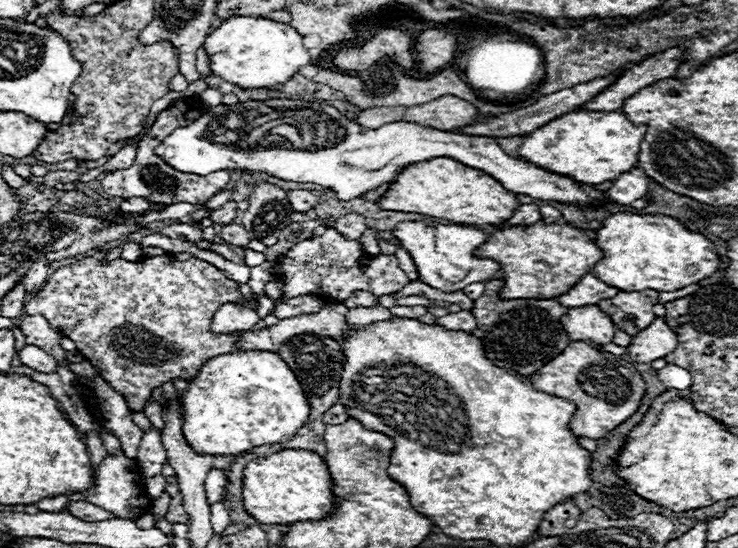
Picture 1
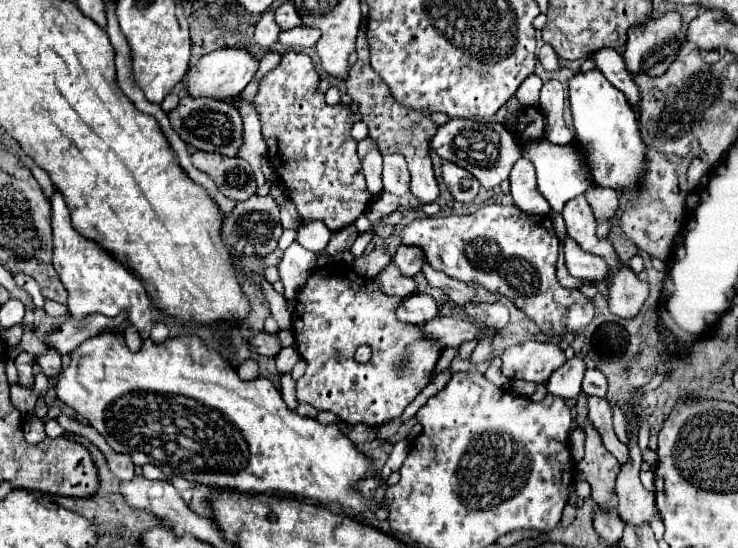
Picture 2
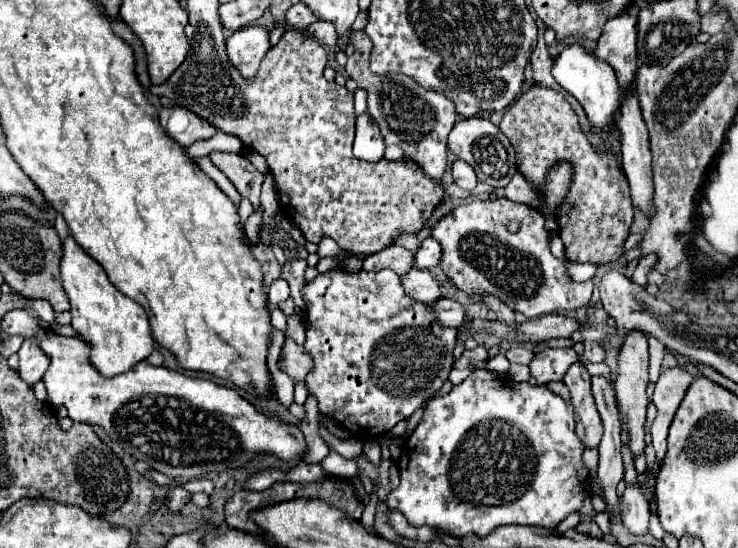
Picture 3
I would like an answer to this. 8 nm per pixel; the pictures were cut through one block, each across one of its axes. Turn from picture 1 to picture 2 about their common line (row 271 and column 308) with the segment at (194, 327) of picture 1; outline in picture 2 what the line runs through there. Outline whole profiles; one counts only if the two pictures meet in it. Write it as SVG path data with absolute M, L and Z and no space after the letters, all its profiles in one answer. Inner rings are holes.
M286 52L280 64L260 80L256 108L262 122L262 136L268 142L268 158L278 178L284 182L290 200L296 202L302 220L322 220L332 232L352 224L358 214L366 210L366 202L370 202L360 160L356 156L356 142L350 136L354 120L340 104L328 106L324 102L324 94L318 92L318 74L312 58L302 52Z

